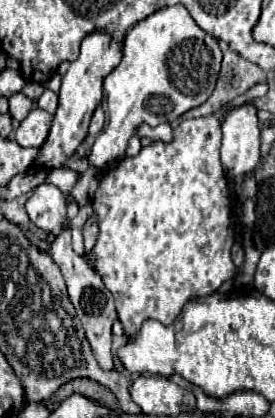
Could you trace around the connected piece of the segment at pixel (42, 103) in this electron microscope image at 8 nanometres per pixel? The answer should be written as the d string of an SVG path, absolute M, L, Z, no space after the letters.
M46 88L44 94L38 98L38 106L40 106L42 110L54 114L54 112L56 112L56 106L58 106L58 94L52 92L50 88Z

